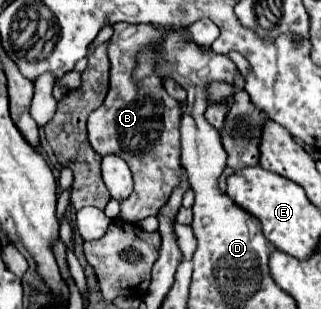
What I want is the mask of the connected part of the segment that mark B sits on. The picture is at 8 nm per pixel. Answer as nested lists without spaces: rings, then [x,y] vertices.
[[[117,22],[113,26],[113,36],[109,40],[109,62],[111,62],[111,86],[107,92],[105,102],[89,116],[87,128],[89,128],[89,142],[91,146],[101,154],[117,154],[121,156],[131,172],[133,172],[133,192],[129,194],[129,198],[125,202],[121,202],[121,214],[119,220],[121,222],[136,223],[147,216],[155,216],[161,206],[167,202],[171,190],[177,186],[177,176],[179,176],[179,118],[181,118],[181,106],[177,100],[173,100],[161,84],[161,78],[157,76],[149,76],[141,82],[135,82],[131,78],[131,70],[135,68],[135,58],[137,52],[143,46],[149,46],[151,42],[157,42],[159,38],[159,30],[155,26],[149,24],[127,24],[127,22]]]

